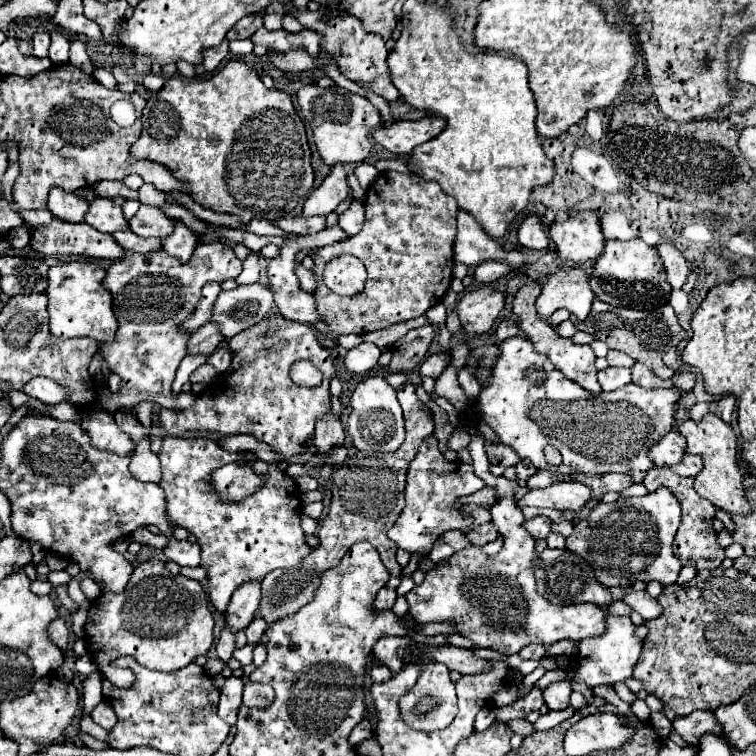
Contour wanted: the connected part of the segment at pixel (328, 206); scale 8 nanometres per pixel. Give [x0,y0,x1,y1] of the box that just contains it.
[304,162,350,216]

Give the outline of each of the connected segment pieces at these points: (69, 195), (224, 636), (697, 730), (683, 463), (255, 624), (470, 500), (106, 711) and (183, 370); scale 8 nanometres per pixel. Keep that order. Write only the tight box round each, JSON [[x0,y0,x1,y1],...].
[[48,188,88,222],[216,628,236,676],[672,712,722,746],[672,454,702,476],[246,616,266,644],[456,486,496,508],[90,700,116,730],[172,355,209,395]]

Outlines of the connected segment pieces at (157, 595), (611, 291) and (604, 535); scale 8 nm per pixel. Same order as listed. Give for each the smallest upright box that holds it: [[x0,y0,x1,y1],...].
[[84,558,214,672],[590,238,670,310],[566,486,682,588]]

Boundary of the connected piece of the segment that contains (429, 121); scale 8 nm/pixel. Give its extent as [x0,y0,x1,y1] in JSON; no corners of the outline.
[374,116,444,156]

